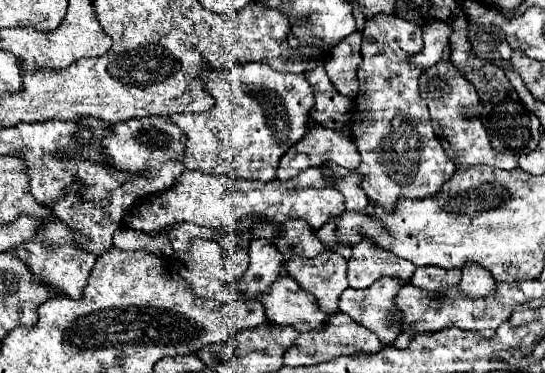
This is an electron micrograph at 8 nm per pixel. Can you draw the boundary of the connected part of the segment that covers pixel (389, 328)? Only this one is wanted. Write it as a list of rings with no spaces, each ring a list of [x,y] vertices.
[[[381,278],[365,290],[347,288],[339,298],[339,312],[351,316],[355,322],[371,330],[383,344],[391,344],[397,334],[401,320],[393,304],[401,284],[395,278]]]

